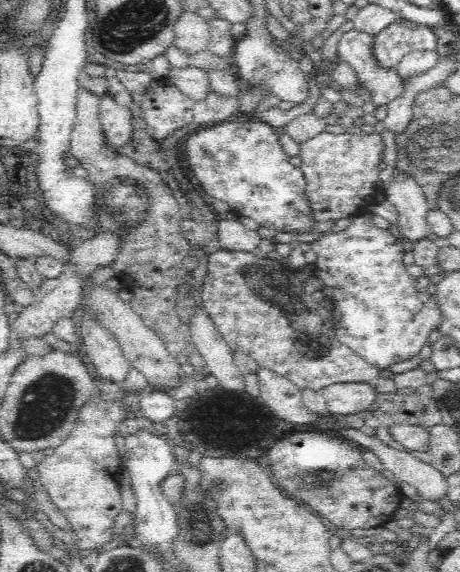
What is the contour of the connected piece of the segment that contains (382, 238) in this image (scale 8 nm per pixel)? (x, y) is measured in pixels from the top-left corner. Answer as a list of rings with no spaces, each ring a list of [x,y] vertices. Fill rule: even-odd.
[[[371,213],[357,215],[350,226],[338,232],[322,232],[312,241],[317,253],[314,276],[323,286],[332,286],[332,320],[335,325],[336,340],[348,346],[352,352],[362,357],[368,364],[380,370],[392,364],[410,360],[422,352],[427,342],[432,342],[444,320],[436,295],[430,289],[419,292],[416,286],[418,277],[408,273],[404,263],[406,250],[389,230],[374,225]]]

